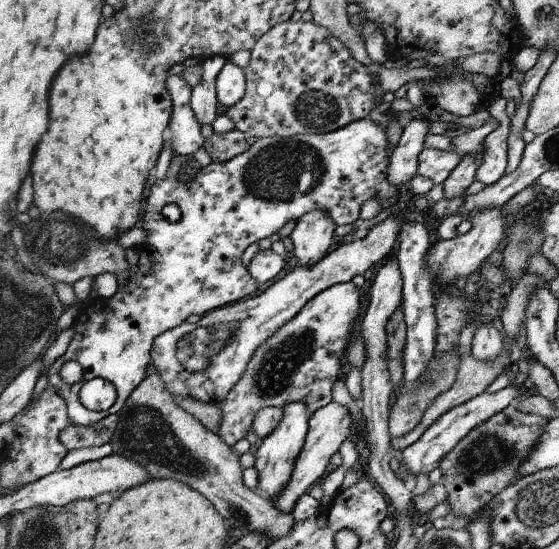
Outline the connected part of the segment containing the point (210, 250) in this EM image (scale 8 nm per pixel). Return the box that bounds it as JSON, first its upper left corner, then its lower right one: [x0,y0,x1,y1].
[46,118,397,426]

